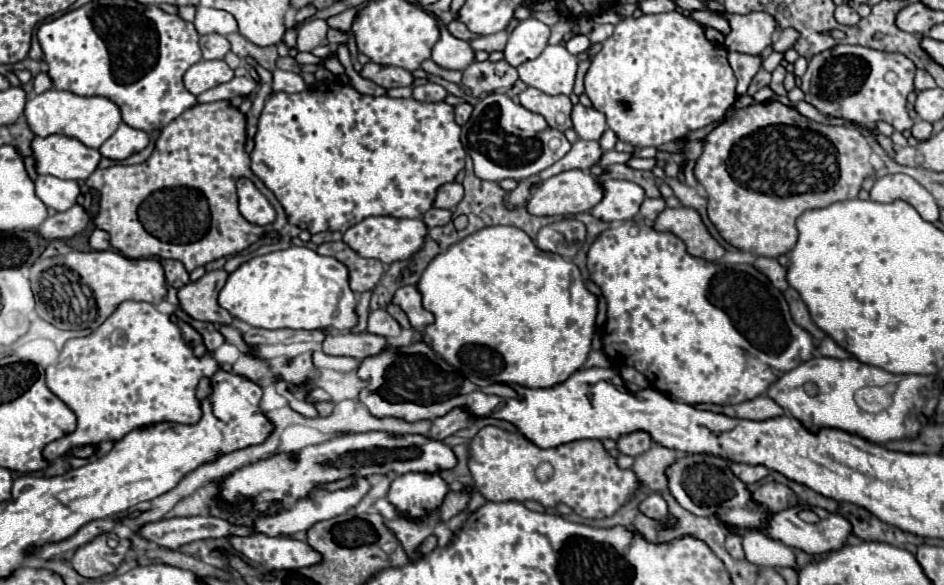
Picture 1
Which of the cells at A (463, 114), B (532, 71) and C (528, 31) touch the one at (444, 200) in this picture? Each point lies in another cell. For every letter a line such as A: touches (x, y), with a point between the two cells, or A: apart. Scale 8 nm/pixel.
A: apart
B: apart
C: apart

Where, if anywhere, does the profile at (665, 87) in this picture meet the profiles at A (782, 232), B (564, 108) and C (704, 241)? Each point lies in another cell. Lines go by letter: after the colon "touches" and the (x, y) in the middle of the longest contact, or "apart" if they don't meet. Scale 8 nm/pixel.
A: touches (726, 111)
B: apart
C: apart

